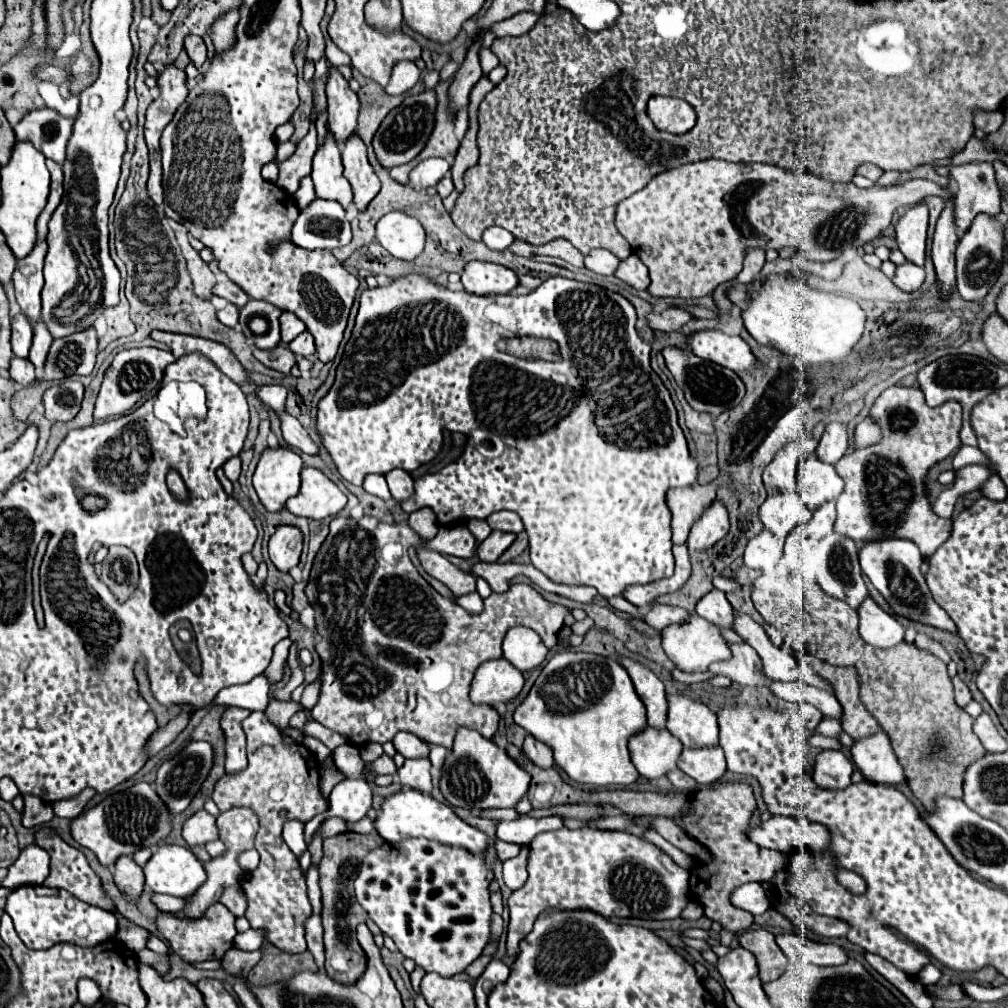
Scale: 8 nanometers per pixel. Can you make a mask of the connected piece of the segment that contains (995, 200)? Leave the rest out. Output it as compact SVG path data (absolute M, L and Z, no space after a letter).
M974 162L964 166L948 166L950 178L956 180L958 192L954 196L954 224L958 238L968 232L978 214L1000 214L1000 190L994 178L992 164Z

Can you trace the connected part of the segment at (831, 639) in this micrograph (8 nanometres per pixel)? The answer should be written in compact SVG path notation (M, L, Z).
M806 523L800 524L804 524L804 528L796 528L798 550L802 554L800 560L788 560L788 556L783 554L776 564L772 564L771 568L765 568L762 571L748 568L744 564L744 568L732 576L741 589L725 593L727 600L735 610L751 617L759 615L763 623L768 622L768 624L776 626L783 636L781 649L791 656L796 658L796 654L806 652L832 664L832 666L854 666L858 672L858 680L860 680L860 702L876 718L880 728L888 734L894 754L896 754L900 766L904 768L904 776L906 776L908 788L912 790L914 798L920 800L926 810L934 808L934 798L938 794L960 798L962 796L962 780L964 780L962 776L964 776L966 766L972 760L984 756L986 750L980 744L978 736L972 732L972 716L968 716L954 702L952 680L946 672L946 664L940 658L932 656L928 650L922 650L916 644L910 644L906 640L902 640L900 644L896 644L892 648L876 648L876 646L870 646L864 640L860 640L858 612L854 608L848 608L848 604L844 604L842 600L828 596L826 584L832 578L832 574L816 574L814 572L814 552L816 552L816 546L822 538L816 540L814 528L806 528Z

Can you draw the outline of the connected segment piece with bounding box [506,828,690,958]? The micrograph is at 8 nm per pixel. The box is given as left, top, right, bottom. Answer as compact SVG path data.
M562 828L562 830L554 830L554 832L540 832L540 836L536 836L530 844L530 854L528 854L528 882L520 888L520 890L514 890L512 896L508 898L508 908L510 908L510 924L508 924L508 942L506 942L506 950L508 950L508 956L516 958L520 954L520 940L524 940L524 936L528 936L528 932L532 930L536 918L540 914L544 914L546 910L572 910L572 908L584 908L584 910L590 910L590 912L596 912L604 918L640 918L640 920L670 920L670 918L678 918L680 912L684 910L684 906L688 904L688 870L680 868L674 864L674 860L670 860L670 856L662 854L654 844L646 842L644 838L640 836L634 836L634 834L628 834L628 832L606 832L606 830L598 830L598 828L580 828L580 830L568 830L568 828Z

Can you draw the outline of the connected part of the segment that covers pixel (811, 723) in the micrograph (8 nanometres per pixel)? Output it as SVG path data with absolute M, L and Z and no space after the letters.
M800 704L800 712L804 716L804 722L806 722L806 728L810 732L816 730L816 726L820 724L822 716L820 716L820 710L818 708L812 708L812 704Z

